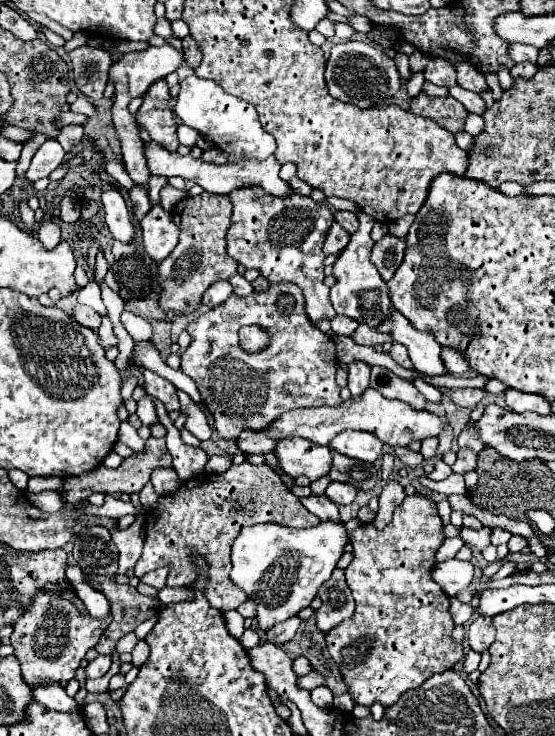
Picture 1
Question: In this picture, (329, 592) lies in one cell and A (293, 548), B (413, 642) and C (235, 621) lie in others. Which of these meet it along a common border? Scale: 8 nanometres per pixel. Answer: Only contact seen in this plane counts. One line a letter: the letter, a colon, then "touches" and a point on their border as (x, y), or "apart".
A: touches (325, 580)
B: touches (354, 604)
C: apart

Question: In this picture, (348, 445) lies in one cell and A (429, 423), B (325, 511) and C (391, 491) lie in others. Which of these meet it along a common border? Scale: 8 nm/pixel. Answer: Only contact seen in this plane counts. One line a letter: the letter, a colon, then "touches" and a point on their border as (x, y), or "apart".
A: touches (358, 430)
B: apart
C: apart

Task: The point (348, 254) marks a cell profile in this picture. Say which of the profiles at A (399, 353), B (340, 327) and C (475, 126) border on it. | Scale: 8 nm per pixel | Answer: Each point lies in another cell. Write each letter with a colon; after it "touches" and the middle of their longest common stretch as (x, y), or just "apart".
A: apart
B: touches (349, 317)
C: apart

